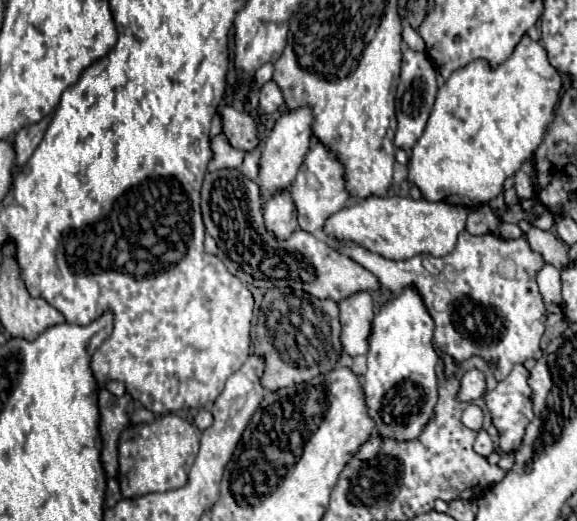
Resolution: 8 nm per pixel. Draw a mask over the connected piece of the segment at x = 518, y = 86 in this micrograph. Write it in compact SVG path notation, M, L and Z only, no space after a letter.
M525 36L517 44L515 52L495 70L491 70L483 60L475 60L465 68L455 70L439 88L427 128L411 150L407 180L421 190L425 200L431 202L445 200L465 208L487 204L489 200L499 196L499 192L503 190L503 182L513 176L541 144L549 122L553 122L553 114L559 102L559 90L559 72L549 64L547 54L539 46L539 42L533 42L529 36Z

